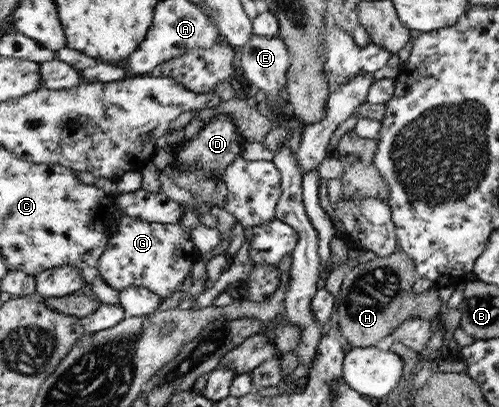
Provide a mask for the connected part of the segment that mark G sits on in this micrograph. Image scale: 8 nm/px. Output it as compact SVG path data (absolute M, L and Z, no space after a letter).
M125 213L110 233L109 245L100 257L99 273L117 291L139 285L167 299L183 291L183 281L191 276L191 269L201 260L201 255L191 241L190 232L179 222L151 223Z

